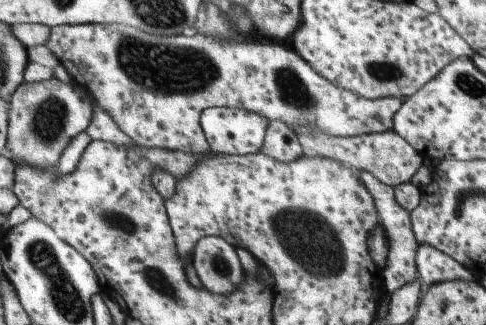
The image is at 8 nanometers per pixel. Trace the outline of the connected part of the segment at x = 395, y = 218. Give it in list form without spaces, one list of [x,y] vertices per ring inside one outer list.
[[[357,170],[363,184],[370,190],[372,196],[376,200],[376,207],[378,213],[378,219],[386,228],[388,232],[388,238],[390,238],[390,258],[388,260],[387,267],[381,272],[383,273],[384,287],[389,293],[398,292],[402,286],[410,284],[410,282],[416,282],[420,279],[420,272],[418,271],[417,254],[418,254],[418,242],[416,242],[416,236],[414,236],[414,230],[412,230],[412,220],[410,220],[411,212],[408,212],[398,200],[396,200],[396,194],[394,187],[383,184],[370,172],[366,170]]]

